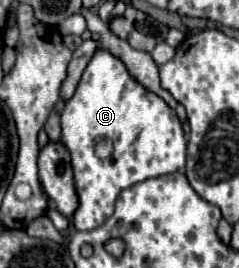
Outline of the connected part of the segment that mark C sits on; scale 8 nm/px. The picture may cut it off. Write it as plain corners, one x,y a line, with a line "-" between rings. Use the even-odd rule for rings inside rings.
105,48
95,50
73,98
65,102
61,128
61,140
71,154
75,188
79,194
79,208
73,214
77,230
101,226
113,214
121,190
153,176
183,170
185,164
187,142
177,114
159,96
133,80
125,64
-
97,138
113,140
115,146
109,158
99,158
95,154

